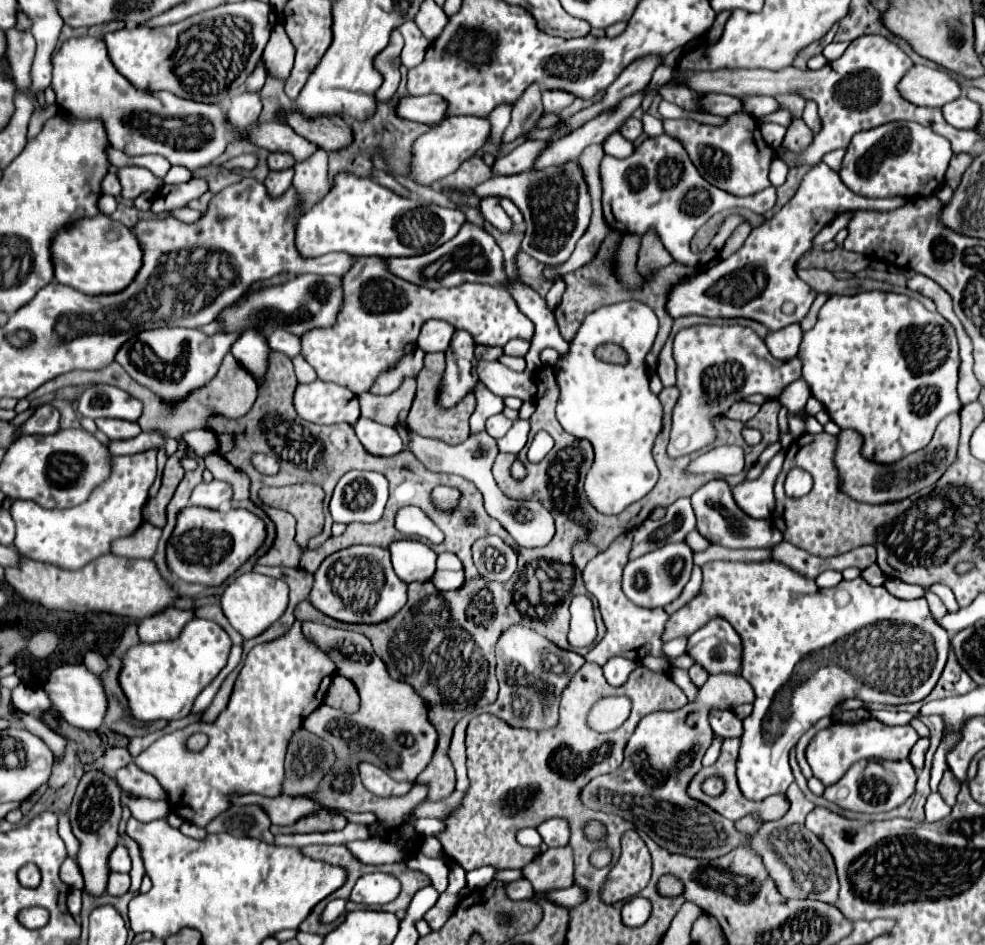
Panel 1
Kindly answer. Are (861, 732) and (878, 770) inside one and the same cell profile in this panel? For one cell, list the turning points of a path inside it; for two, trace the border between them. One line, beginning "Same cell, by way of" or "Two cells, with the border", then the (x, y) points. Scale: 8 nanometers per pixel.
Two cells, with the border (825, 788), (831, 787), (840, 779), (843, 779), (848, 769), (854, 763), (863, 760), (882, 760), (885, 762), (908, 760)

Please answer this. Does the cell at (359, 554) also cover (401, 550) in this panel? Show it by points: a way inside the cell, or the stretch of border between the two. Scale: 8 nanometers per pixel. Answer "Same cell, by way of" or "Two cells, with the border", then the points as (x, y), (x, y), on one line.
Two cells, with the border (388, 549), (390, 550), (391, 562), (394, 571), (396, 572), (396, 575), (400, 579), (402, 579), (402, 581), (405, 581), (408, 584)

